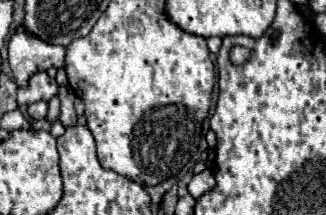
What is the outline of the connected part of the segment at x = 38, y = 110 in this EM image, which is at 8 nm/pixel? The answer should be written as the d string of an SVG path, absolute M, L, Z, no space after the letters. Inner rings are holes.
M36 101L36 103L28 105L28 115L32 119L46 119L46 113L48 113L48 103L46 101Z

